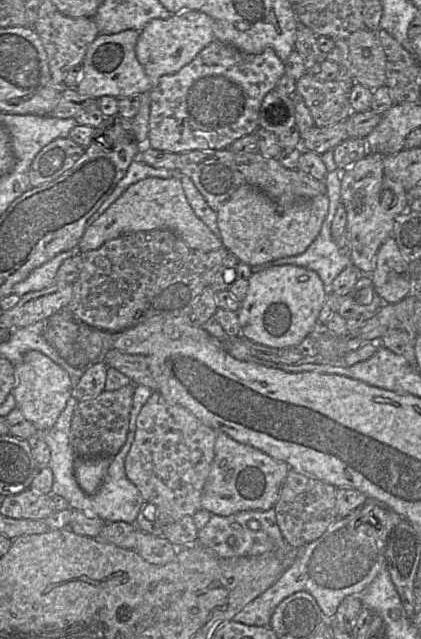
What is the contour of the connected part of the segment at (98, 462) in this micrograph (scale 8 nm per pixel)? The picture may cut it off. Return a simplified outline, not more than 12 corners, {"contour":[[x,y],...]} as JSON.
{"contour":[[112,457],[77,458],[74,476],[88,495],[102,485]]}

